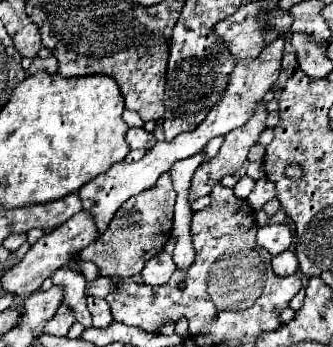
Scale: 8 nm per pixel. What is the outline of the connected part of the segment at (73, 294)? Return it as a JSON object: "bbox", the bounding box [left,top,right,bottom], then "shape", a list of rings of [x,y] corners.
{"bbox":[51,269,91,329],"shape":[[[57,269],[53,275],[51,275],[53,283],[55,285],[61,285],[65,287],[65,303],[75,311],[75,319],[85,327],[89,329],[91,327],[91,313],[87,309],[87,303],[85,303],[85,277],[83,273],[79,271],[73,271],[73,269]]]}

